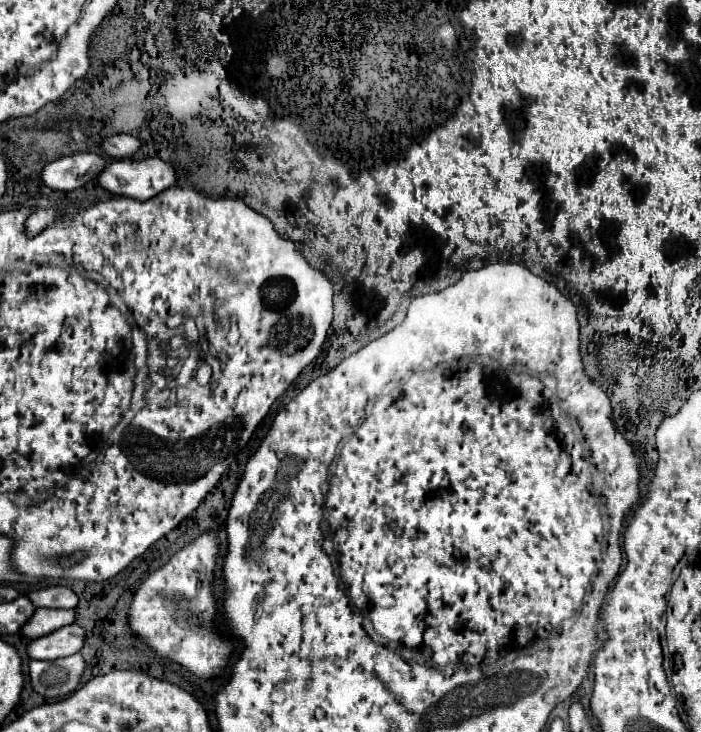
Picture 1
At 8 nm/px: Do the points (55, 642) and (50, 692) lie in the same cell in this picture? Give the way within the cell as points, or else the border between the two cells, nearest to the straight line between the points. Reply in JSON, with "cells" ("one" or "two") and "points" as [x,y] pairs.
{"cells":"two","points":[[31,659],[56,660],[57,658],[64,658],[67,656],[72,656],[73,654],[80,653]]}

